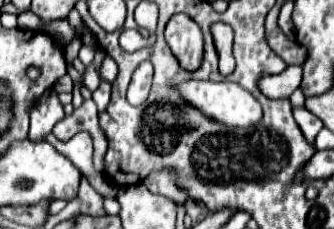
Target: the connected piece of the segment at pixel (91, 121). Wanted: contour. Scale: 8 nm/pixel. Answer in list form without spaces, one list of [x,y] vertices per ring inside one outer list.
[[[93,99],[83,101],[81,107],[73,109],[71,115],[65,115],[55,127],[53,135],[59,141],[69,141],[75,133],[79,131],[89,131],[95,143],[95,155],[97,155],[97,169],[101,171],[101,157],[107,151],[107,139],[101,135],[101,127],[97,127],[97,105]]]

